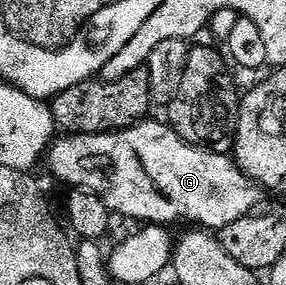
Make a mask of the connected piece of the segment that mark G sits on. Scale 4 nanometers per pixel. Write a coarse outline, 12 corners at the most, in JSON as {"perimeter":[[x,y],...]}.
{"perimeter":[[169,122],[55,138],[115,216],[221,229],[263,188]]}

